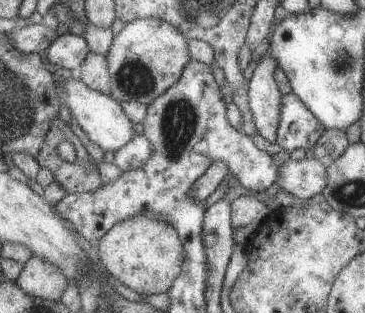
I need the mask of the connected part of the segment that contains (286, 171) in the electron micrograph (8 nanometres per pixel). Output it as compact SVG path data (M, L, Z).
M287 159L277 167L277 187L299 200L321 194L325 185L325 167L313 159Z

